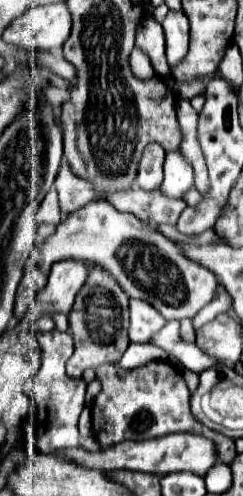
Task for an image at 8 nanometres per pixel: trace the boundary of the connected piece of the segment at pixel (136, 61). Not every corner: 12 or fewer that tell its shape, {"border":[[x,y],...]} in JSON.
{"border":[[131,52],[131,70],[137,80],[155,76],[147,54]]}

